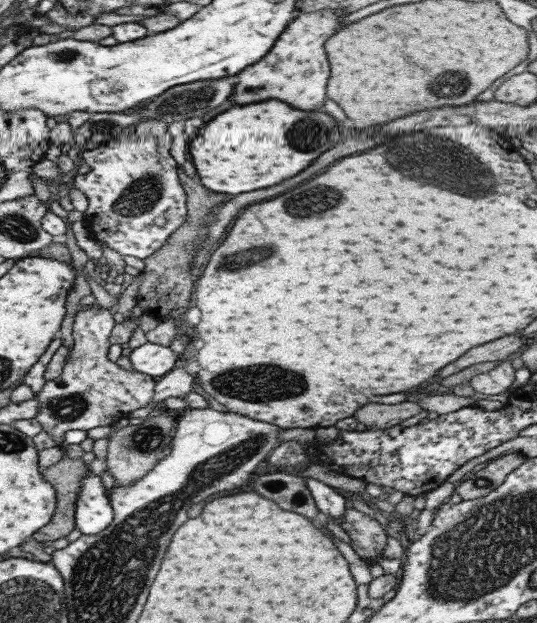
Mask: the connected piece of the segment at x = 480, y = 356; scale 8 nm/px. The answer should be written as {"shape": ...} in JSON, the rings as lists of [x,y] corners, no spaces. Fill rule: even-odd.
{"shape":[[[503,336],[503,338],[497,338],[493,342],[487,342],[487,344],[481,344],[481,346],[475,346],[475,348],[469,348],[459,360],[447,364],[445,368],[439,370],[439,376],[449,376],[449,374],[455,374],[459,372],[461,368],[467,368],[471,364],[477,364],[477,362],[493,362],[493,360],[503,361],[509,357],[509,354],[517,352],[521,348],[521,338],[517,336]]]}

